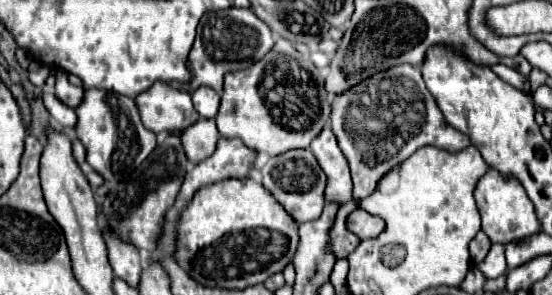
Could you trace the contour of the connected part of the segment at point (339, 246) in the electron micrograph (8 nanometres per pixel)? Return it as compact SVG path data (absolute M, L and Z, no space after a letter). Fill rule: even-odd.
M351 200L349 204L341 206L339 212L337 212L337 220L331 228L331 246L333 246L333 252L335 252L337 258L349 256L361 242L353 232L347 230L347 216L357 208L359 208L359 202Z

